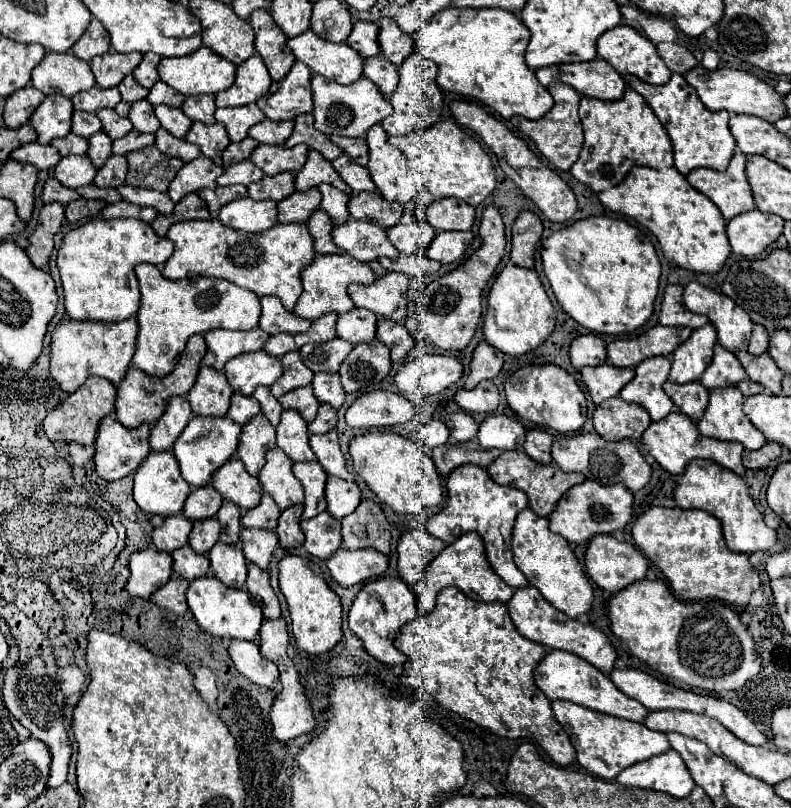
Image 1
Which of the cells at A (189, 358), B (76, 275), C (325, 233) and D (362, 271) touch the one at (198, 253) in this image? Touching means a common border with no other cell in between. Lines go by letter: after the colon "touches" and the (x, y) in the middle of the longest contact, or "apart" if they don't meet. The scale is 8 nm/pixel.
A: apart
B: touches (173, 250)
C: touches (312, 238)
D: touches (301, 282)

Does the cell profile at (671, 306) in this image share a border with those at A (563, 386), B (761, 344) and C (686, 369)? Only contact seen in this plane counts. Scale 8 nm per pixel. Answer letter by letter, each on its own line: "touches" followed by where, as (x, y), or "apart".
A: apart
B: apart
C: touches (701, 326)

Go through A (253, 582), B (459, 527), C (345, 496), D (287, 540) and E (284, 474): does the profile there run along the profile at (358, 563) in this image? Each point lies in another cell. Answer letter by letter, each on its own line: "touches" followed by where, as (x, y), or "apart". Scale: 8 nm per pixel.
A: apart
B: apart
C: apart
D: apart
E: apart

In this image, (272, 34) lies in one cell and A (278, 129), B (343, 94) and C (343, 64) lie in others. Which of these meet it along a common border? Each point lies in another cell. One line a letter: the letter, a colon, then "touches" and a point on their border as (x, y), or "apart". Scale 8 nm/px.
A: apart
B: apart
C: touches (290, 49)

